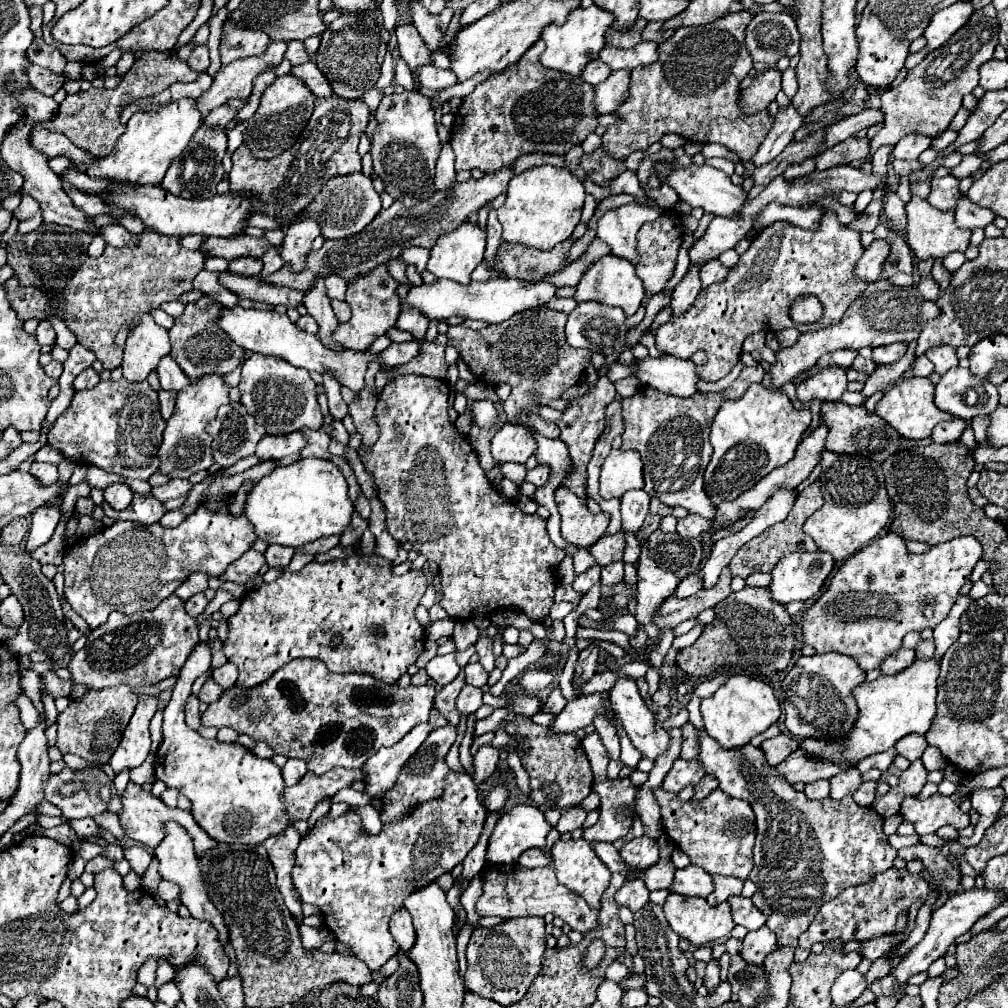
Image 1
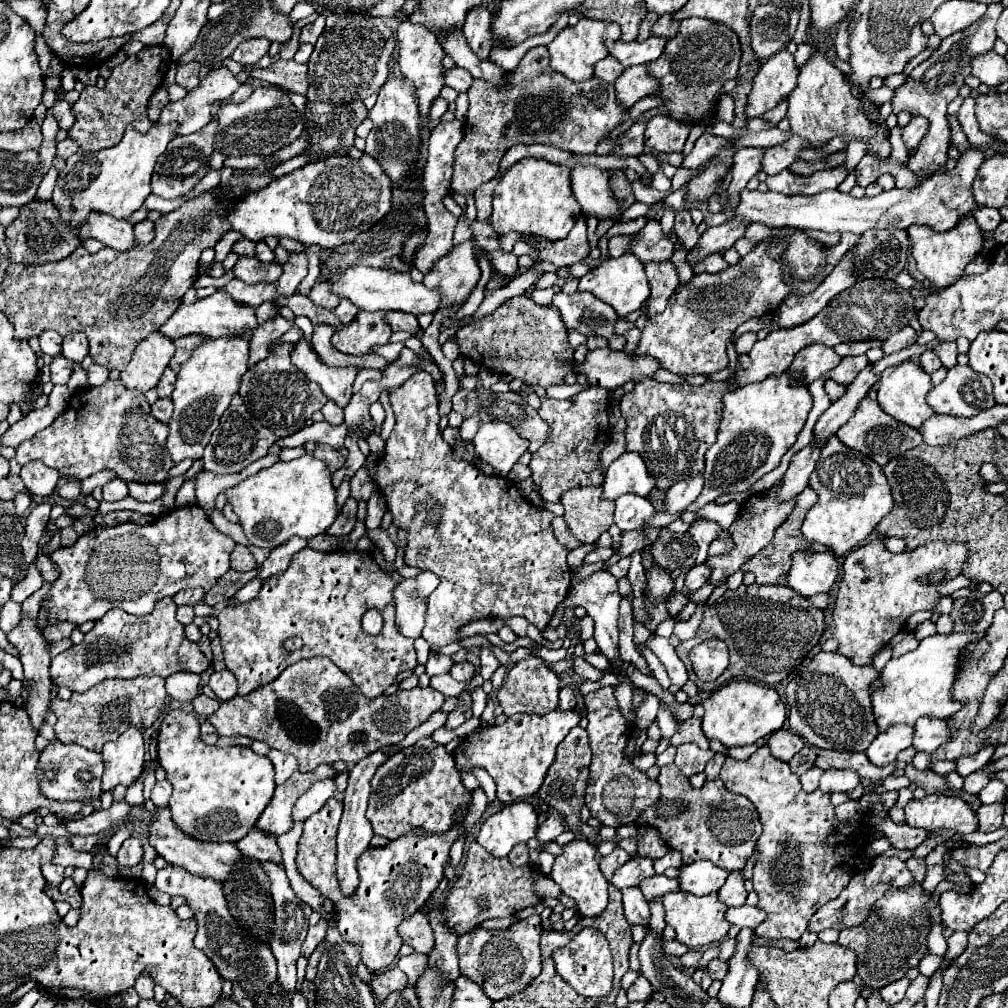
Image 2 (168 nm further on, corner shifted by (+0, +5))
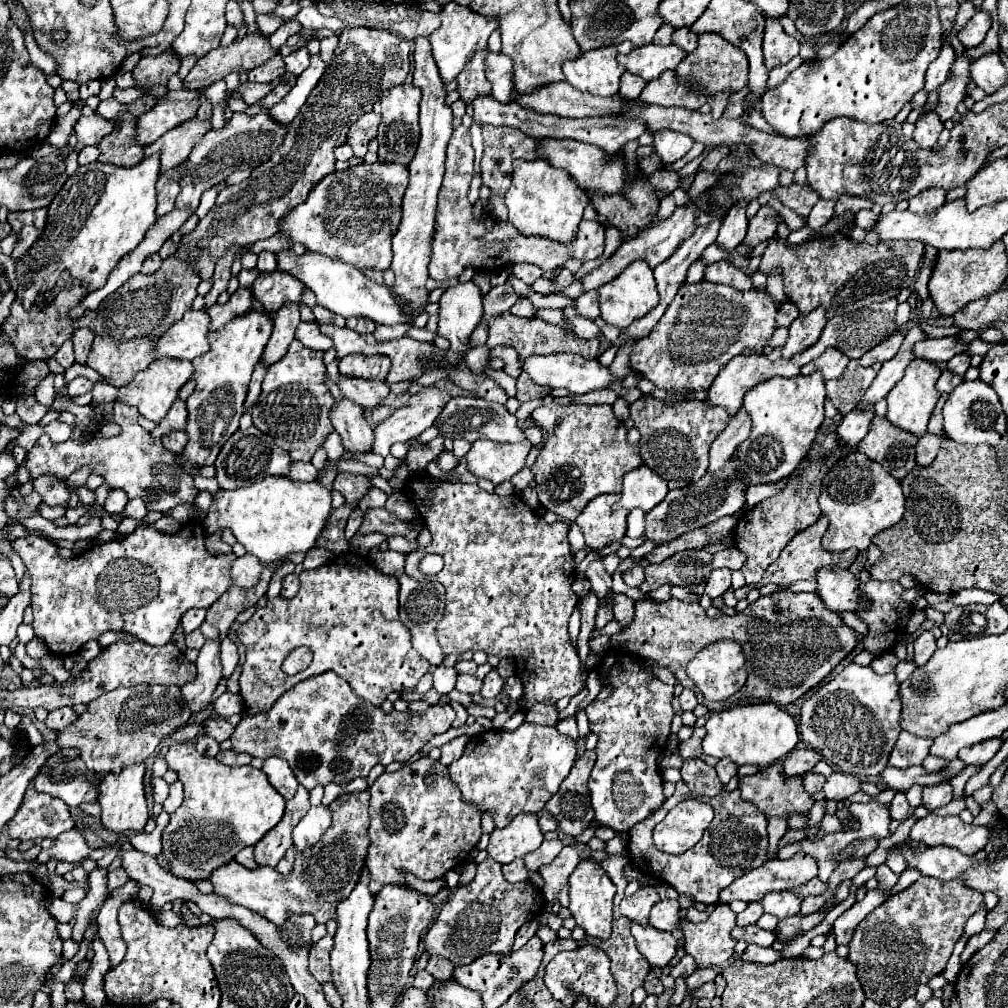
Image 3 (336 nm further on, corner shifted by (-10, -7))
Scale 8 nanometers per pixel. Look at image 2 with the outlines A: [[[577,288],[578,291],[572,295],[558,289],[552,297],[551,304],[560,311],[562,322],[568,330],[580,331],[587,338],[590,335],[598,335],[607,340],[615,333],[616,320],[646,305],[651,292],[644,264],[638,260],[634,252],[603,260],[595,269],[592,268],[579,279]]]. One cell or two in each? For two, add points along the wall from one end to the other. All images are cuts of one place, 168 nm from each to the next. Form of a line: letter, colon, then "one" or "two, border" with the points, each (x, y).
A: two, border (578, 290), (591, 292), (603, 300), (618, 317)

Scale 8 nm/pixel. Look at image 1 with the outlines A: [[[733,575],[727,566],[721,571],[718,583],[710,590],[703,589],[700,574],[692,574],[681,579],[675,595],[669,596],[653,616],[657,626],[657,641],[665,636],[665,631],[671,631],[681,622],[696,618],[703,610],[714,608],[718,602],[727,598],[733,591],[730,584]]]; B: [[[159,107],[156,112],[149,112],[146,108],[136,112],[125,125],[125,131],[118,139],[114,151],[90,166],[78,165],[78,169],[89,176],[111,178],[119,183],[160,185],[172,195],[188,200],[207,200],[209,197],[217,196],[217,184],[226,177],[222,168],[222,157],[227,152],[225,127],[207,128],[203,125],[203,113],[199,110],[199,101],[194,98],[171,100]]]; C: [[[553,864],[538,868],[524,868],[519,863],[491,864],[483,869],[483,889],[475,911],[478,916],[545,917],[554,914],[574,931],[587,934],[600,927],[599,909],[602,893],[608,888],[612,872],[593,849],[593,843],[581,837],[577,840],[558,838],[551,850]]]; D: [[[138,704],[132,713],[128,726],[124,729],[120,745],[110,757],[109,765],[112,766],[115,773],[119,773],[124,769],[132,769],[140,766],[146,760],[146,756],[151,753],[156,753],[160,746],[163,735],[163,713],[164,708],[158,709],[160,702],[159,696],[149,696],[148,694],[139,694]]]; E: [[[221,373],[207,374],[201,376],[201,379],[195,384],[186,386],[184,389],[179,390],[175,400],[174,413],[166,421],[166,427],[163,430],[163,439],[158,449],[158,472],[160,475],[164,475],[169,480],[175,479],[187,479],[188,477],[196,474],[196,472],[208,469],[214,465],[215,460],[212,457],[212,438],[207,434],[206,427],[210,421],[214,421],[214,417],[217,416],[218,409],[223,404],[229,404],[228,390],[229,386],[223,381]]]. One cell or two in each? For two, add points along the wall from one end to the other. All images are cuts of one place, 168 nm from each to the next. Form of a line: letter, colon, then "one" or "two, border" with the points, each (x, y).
A: two, border (703, 590), (699, 590), (694, 595), (681, 599), (675, 594)
B: two, border (203, 125), (191, 137), (186, 149), (169, 165), (159, 184)
C: two, border (553, 864), (556, 879), (585, 899), (592, 907), (598, 909)
D: two, border (159, 709), (151, 717), (148, 725), (151, 751)
E: one

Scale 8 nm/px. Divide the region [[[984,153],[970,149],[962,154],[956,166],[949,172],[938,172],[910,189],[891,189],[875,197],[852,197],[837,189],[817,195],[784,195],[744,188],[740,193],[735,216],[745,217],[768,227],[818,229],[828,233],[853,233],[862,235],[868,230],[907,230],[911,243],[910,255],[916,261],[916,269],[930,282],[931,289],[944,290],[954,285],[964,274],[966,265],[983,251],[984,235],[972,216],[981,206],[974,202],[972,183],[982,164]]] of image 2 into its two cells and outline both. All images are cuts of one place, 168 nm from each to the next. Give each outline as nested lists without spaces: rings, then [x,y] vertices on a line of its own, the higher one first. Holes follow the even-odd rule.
[[[970,149],[962,154],[956,166],[949,172],[938,172],[930,179],[923,180],[910,189],[891,189],[875,197],[852,197],[837,189],[827,190],[817,195],[784,195],[780,192],[766,192],[744,188],[740,193],[735,216],[745,217],[768,227],[795,228],[795,230],[818,229],[828,233],[853,233],[862,235],[868,230],[907,230],[912,225],[925,225],[937,233],[951,231],[959,221],[975,214],[981,206],[974,202],[972,183],[982,164],[984,153]]]
[[[971,216],[959,221],[951,231],[937,233],[925,225],[912,225],[907,229],[911,243],[910,255],[916,261],[916,269],[930,282],[931,289],[944,290],[954,285],[964,274],[966,265],[983,251],[984,235],[982,229]]]

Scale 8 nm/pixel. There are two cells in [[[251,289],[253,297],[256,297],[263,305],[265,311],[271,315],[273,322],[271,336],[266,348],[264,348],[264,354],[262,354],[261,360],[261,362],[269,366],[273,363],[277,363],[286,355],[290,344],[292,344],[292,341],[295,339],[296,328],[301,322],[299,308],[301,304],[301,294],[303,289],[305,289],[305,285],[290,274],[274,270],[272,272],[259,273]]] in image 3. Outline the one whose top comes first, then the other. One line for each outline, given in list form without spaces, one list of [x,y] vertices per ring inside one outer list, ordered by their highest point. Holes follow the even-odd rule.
[[[274,270],[259,273],[251,289],[253,297],[258,299],[268,314],[273,315],[286,303],[301,304],[301,294],[305,285],[290,274]]]
[[[290,302],[271,315],[273,327],[261,360],[265,365],[277,363],[286,355],[290,344],[295,339],[296,328],[301,322],[299,308],[300,304]]]

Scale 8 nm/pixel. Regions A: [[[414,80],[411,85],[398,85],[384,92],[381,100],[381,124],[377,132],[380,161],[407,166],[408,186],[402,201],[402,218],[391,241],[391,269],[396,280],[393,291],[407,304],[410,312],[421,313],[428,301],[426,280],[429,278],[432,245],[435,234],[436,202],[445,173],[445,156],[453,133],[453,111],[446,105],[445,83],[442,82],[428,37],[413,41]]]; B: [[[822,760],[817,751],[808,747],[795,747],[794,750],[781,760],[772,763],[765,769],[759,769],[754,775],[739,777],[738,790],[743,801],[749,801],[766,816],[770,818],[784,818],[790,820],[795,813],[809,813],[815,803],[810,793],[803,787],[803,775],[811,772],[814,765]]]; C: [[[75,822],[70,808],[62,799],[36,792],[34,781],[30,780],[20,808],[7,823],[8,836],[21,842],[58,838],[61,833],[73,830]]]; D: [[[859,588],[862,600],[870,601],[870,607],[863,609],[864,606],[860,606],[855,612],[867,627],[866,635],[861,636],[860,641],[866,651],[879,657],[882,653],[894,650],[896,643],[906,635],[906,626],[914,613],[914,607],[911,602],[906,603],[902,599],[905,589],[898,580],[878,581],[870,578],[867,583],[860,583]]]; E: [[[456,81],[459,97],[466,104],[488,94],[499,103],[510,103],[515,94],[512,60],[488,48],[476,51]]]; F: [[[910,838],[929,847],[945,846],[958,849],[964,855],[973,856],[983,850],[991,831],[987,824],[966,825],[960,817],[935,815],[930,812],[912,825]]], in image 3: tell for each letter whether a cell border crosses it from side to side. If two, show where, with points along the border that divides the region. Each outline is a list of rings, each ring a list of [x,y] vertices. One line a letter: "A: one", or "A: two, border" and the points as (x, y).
A: two, border (412, 84), (421, 93), (418, 106), (420, 133), (415, 154), (406, 165)
B: two, border (782, 759), (782, 769), (786, 775), (798, 774), (802, 776)
C: one
D: one
E: two, border (488, 51), (485, 57), (485, 77), (490, 84), (491, 93)
F: one

